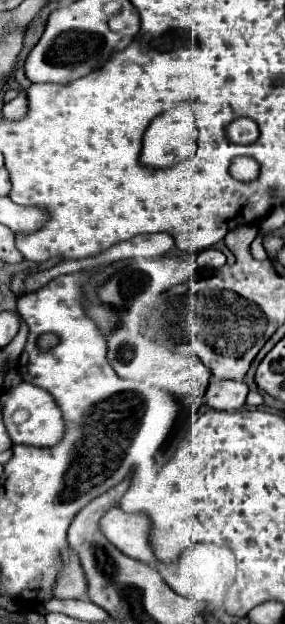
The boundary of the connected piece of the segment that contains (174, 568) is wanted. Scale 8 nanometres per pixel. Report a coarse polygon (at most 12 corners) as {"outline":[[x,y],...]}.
{"outline":[[198,543],[152,567],[180,595],[222,603],[234,553]]}

